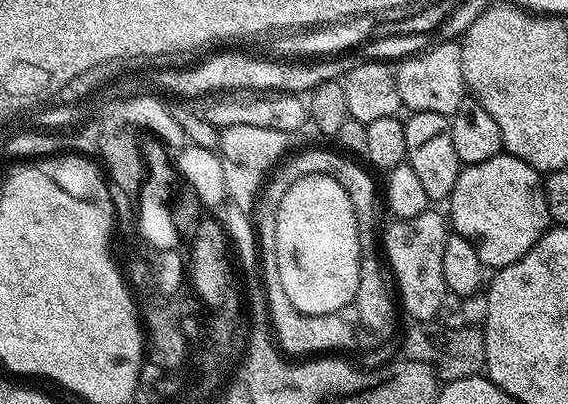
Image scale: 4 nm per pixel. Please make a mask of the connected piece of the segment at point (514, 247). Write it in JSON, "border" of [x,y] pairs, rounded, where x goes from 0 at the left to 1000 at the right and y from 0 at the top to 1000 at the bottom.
{"border":[[[891,374],[877,379],[868,394],[854,394],[854,403],[810,416],[808,441],[790,490],[792,564],[836,614],[836,629],[859,668],[877,671],[891,656],[910,651],[910,641],[923,636],[967,564],[970,535],[956,453],[958,441],[938,413],[931,413],[931,403]]]}

